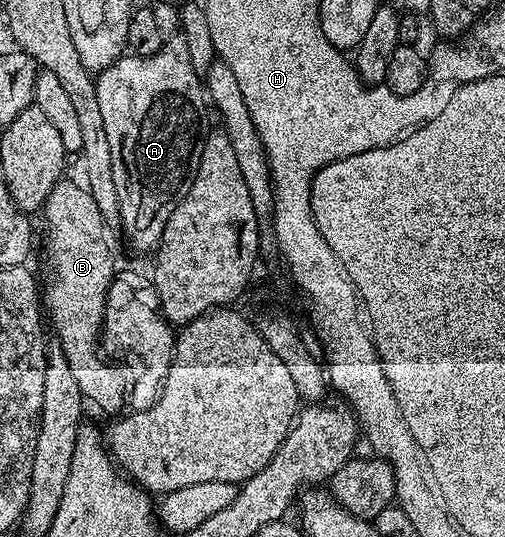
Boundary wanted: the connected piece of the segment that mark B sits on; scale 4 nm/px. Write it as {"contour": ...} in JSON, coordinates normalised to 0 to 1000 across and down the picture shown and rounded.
{"contour":[[[117,339],[89,371],[89,475],[97,480],[99,520],[97,536],[85,542],[85,564],[103,622],[105,616],[113,622],[111,644],[125,650],[162,741],[184,747],[208,769],[232,773],[253,745],[255,702],[200,663],[212,546],[228,510],[224,467],[216,462],[216,445],[208,439],[212,417],[196,397],[196,382],[188,382],[188,367],[152,341]]]}

